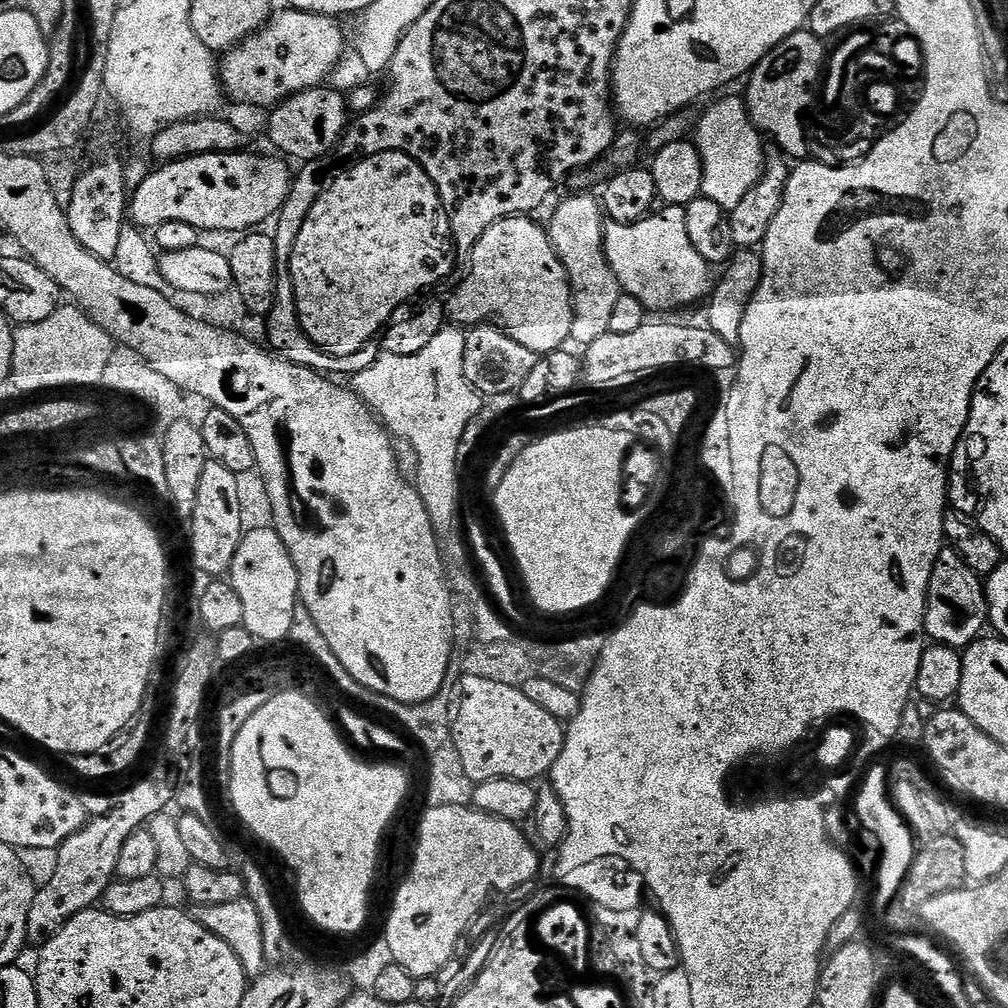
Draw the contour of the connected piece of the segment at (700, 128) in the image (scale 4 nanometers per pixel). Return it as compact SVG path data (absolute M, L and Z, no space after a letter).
M743 95L728 96L708 108L708 113L696 128L694 143L702 158L702 194L710 202L718 202L725 212L731 214L734 206L746 198L764 172L766 151L760 131L752 125Z

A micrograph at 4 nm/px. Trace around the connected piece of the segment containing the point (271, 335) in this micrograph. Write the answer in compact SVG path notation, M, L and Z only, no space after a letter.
M323 159L313 160L305 163L301 172L297 171L292 177L292 189L288 192L286 202L281 206L278 215L275 217L276 232L274 239L276 241L276 293L272 299L272 305L266 313L268 319L268 340L277 353L291 358L304 364L307 368L314 369L321 374L331 374L336 378L350 378L354 374L370 366L375 359L378 359L382 353L379 343L373 342L364 345L356 352L347 354L333 354L331 351L317 348L303 332L300 331L300 321L296 318L296 296L292 293L292 275L290 274L290 258L292 257L292 247L298 238L298 230L306 222L308 212L314 206L314 202L320 197L322 189L325 187Z

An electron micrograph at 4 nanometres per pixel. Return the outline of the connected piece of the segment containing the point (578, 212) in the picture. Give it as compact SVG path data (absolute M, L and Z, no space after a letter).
M584 194L568 196L552 212L552 225L547 225L548 237L552 240L558 258L568 272L572 287L572 309L574 316L580 316L580 332L596 332L596 328L608 328L610 317L622 289L614 270L610 270L608 259L604 256L604 225L602 204L599 199Z

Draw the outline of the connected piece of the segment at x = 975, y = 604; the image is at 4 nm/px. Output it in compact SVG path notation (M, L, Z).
M950 546L941 547L938 558L934 562L932 567L932 573L930 574L930 582L928 583L928 601L926 602L926 610L924 611L924 631L929 641L937 644L945 644L947 648L955 648L957 650L963 650L968 647L969 644L973 644L975 640L981 639L983 628L986 628L988 624L988 594L985 585L982 583L981 577L974 574L974 570L970 570L970 566L966 566L966 562L962 562L962 558L953 550Z

